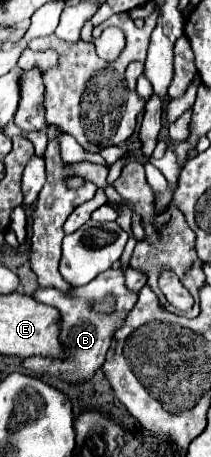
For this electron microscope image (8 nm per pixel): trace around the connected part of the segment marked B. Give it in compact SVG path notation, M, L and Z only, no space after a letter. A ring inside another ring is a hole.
M106 270L98 274L90 284L72 288L68 294L60 292L58 288L42 288L38 286L32 294L38 302L50 304L56 310L60 310L60 342L62 342L62 352L64 358L44 358L44 356L30 356L22 358L22 366L32 372L48 374L54 378L60 378L68 384L82 384L94 376L96 370L102 368L102 362L106 358L106 352L110 348L110 340L124 326L124 318L136 304L136 294L132 294L124 286L124 274L120 270ZM106 296L114 296L114 310L110 312L100 312L94 306L102 302Z

